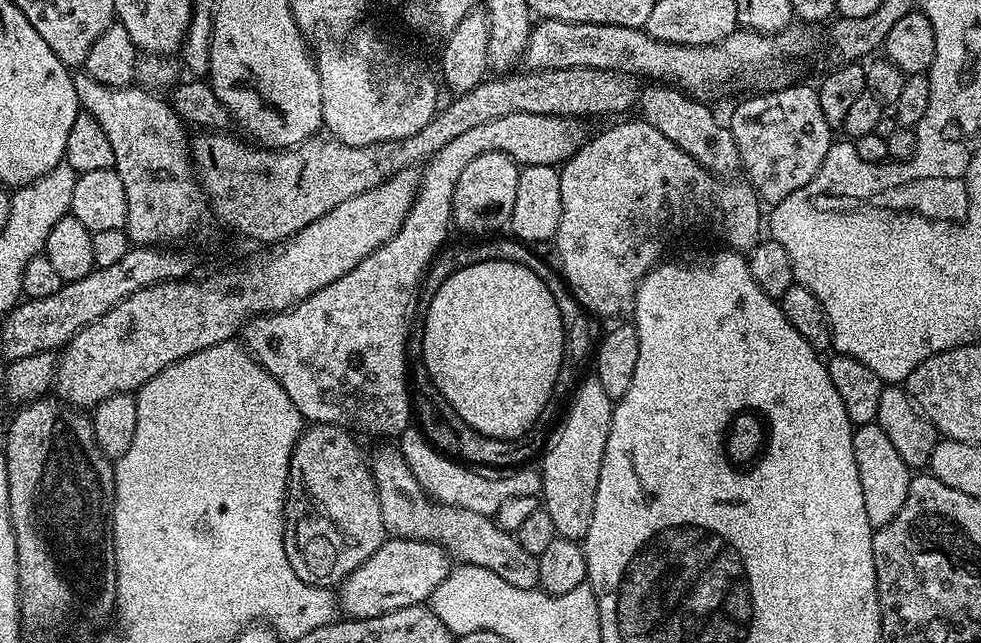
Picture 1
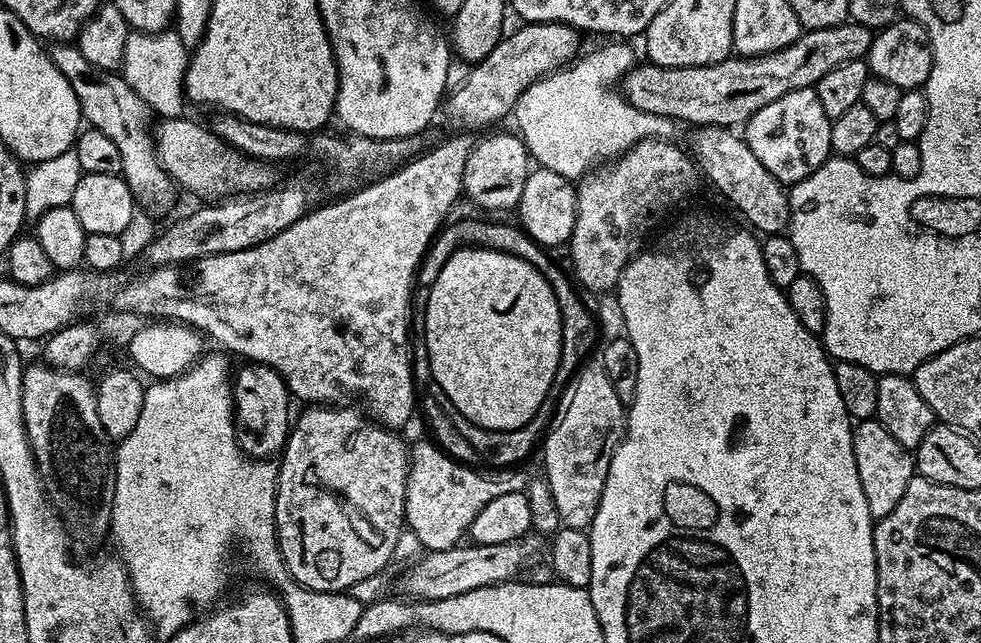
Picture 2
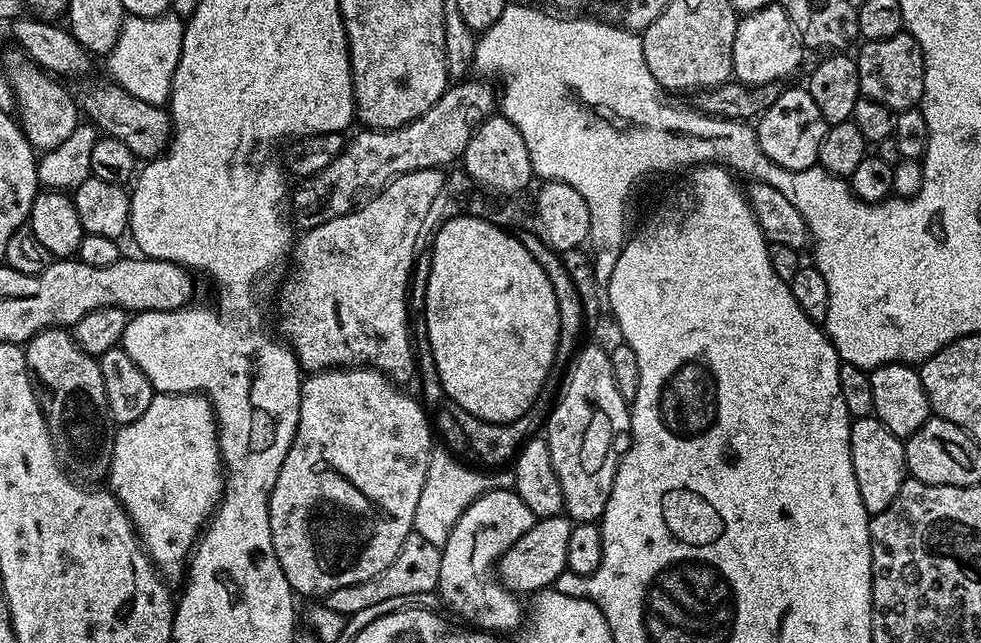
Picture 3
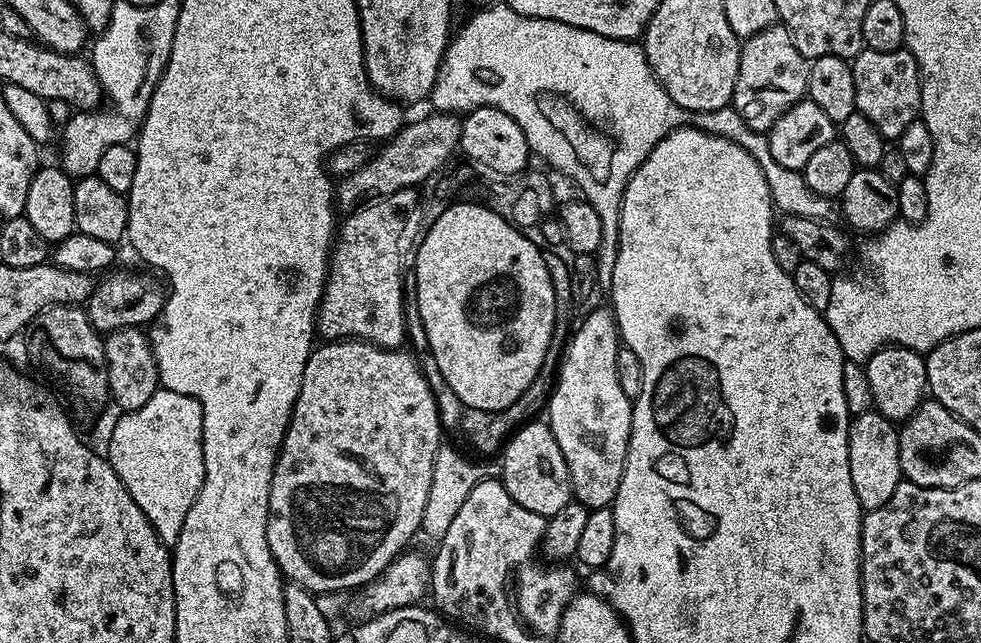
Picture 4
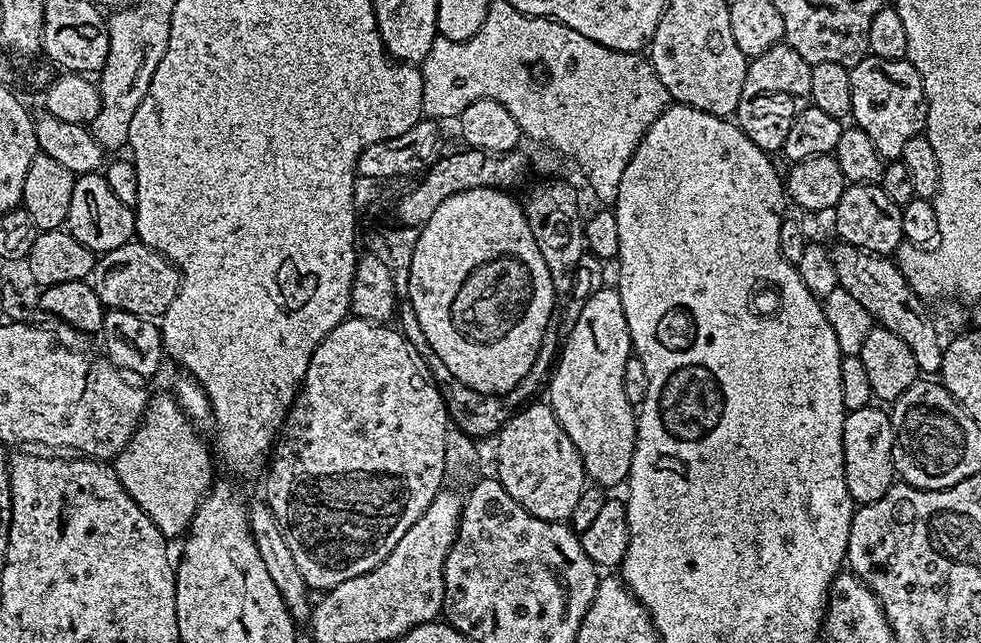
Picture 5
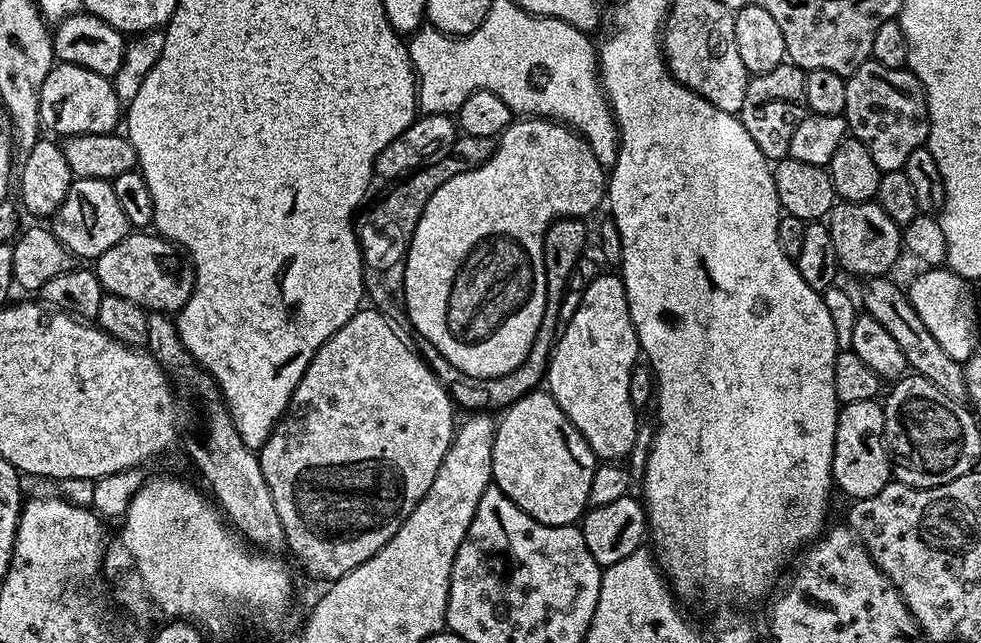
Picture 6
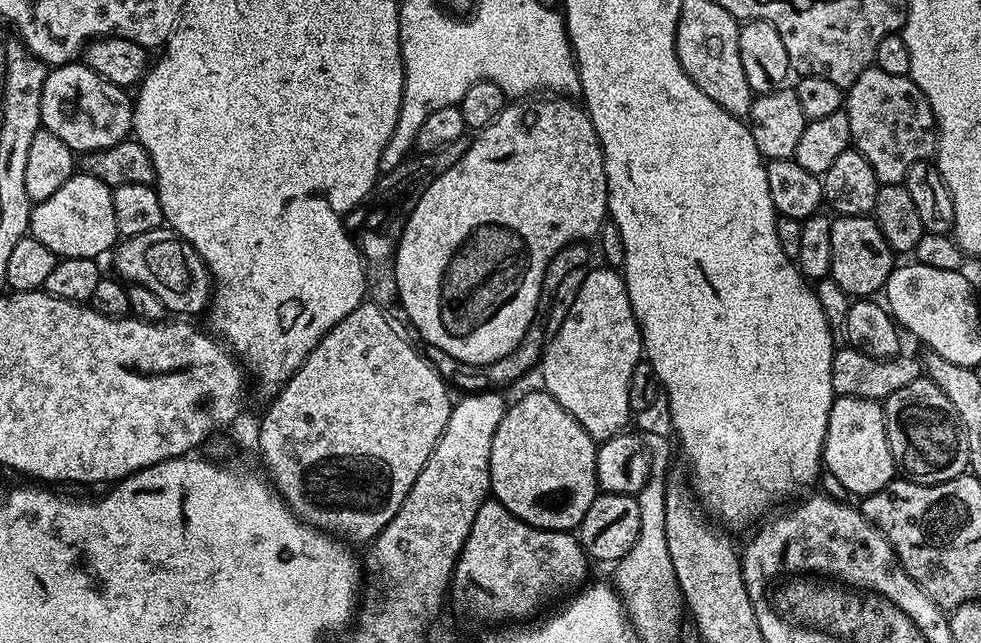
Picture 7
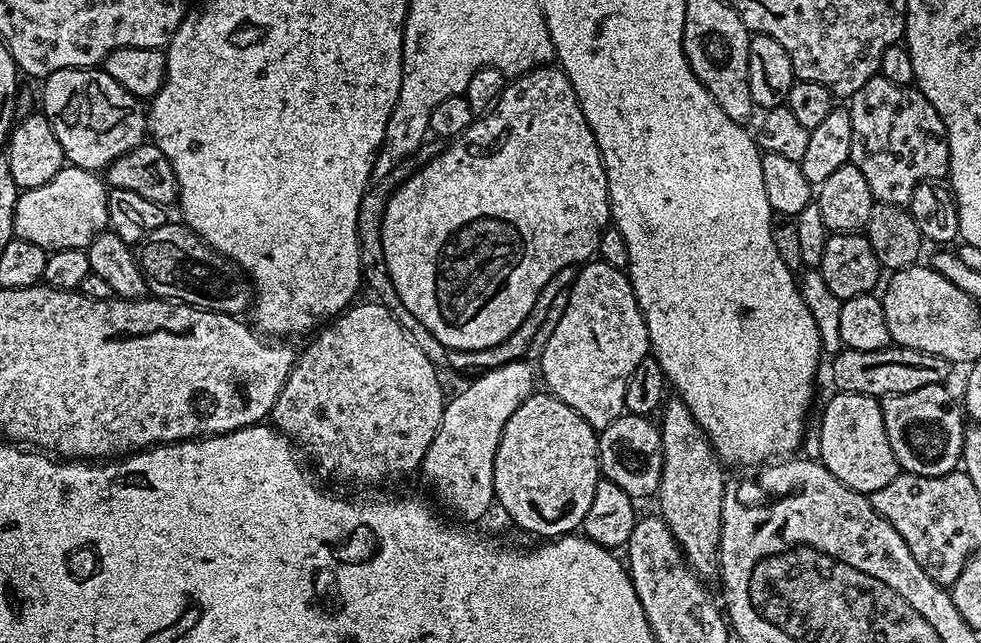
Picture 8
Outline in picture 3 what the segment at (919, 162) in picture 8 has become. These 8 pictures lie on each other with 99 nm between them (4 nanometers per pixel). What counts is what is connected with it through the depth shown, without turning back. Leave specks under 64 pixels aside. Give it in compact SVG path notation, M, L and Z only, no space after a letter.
M901 30L892 37L865 39L861 44L860 53L854 56L860 94L874 98L874 102L882 102L893 113L917 107L924 98L924 55L915 38L906 30Z

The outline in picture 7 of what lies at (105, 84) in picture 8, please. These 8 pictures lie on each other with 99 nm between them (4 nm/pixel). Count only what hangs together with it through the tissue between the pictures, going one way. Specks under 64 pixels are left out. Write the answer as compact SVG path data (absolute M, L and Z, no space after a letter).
M73 62L71 64L61 64L53 67L46 78L46 86L42 86L42 118L43 127L50 129L66 146L72 148L73 153L87 154L106 150L118 142L129 139L132 132L132 110L133 101L128 100L129 93L125 89L114 86L106 82L93 68L89 68L83 62Z

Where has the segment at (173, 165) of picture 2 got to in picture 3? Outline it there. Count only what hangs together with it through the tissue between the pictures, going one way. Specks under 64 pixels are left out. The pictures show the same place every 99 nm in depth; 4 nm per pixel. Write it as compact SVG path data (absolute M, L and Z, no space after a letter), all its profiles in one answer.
M84 78L74 88L74 99L79 111L84 112L89 121L105 136L113 136L126 146L141 161L147 162L156 159L168 146L170 139L170 116L159 104L147 104L142 98L134 98L127 88L123 88L111 78L105 80L88 80Z

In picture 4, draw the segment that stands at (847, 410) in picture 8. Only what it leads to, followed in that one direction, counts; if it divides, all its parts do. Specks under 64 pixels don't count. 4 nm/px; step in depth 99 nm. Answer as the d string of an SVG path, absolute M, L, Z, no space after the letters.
M878 411L852 416L848 426L850 450L850 482L854 482L854 494L858 494L861 509L877 508L890 499L896 487L902 483L900 471L900 434L897 425Z

